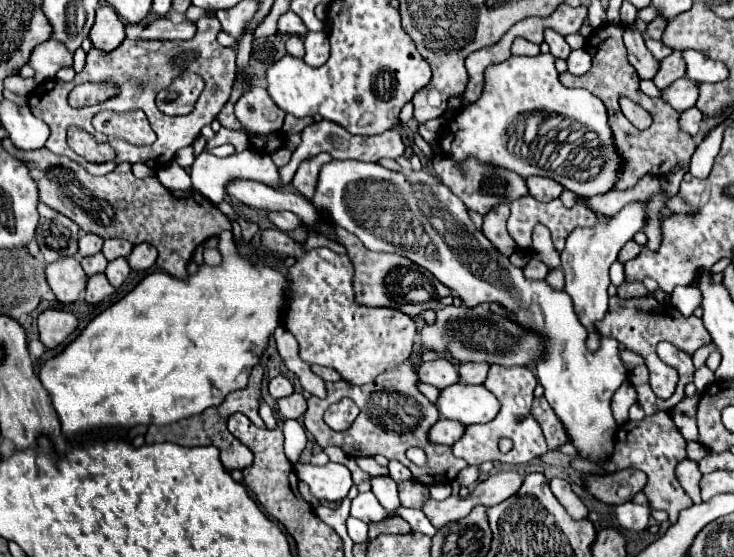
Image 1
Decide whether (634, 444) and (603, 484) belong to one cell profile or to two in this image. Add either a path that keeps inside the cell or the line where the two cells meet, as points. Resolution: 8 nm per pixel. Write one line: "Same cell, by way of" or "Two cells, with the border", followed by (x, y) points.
Two cells, with the border (608, 473), (630, 468), (643, 471), (647, 475), (648, 481), (642, 491)

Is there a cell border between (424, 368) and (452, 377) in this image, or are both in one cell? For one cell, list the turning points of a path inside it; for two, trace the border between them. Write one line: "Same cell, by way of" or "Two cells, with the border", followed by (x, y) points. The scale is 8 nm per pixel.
Same cell, by way of (435, 368)

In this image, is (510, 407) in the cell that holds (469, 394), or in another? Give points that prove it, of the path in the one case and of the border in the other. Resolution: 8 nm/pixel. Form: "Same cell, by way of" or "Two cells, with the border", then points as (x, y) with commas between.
Two cells, with the border (465, 426), (488, 423), (489, 421), (492, 421), (499, 412), (499, 400), (483, 384)

